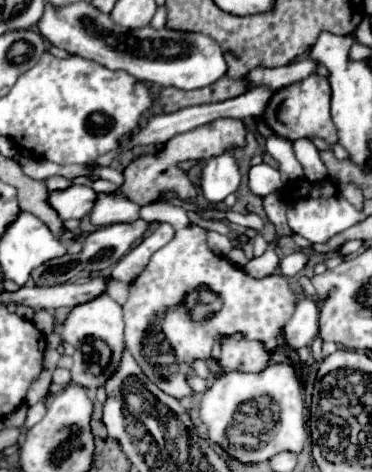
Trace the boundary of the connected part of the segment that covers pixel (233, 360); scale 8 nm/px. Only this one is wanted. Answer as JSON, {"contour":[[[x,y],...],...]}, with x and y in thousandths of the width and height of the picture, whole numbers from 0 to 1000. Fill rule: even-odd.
{"contour":[[[656,708],[608,712],[597,725],[597,750],[581,763],[586,784],[575,801],[591,801],[613,788],[704,788],[726,775],[731,746],[704,720],[667,720]]]}

